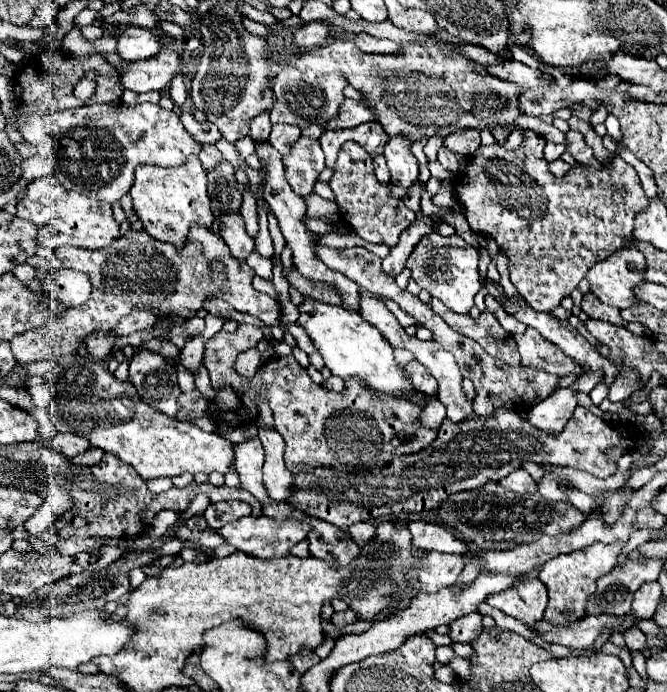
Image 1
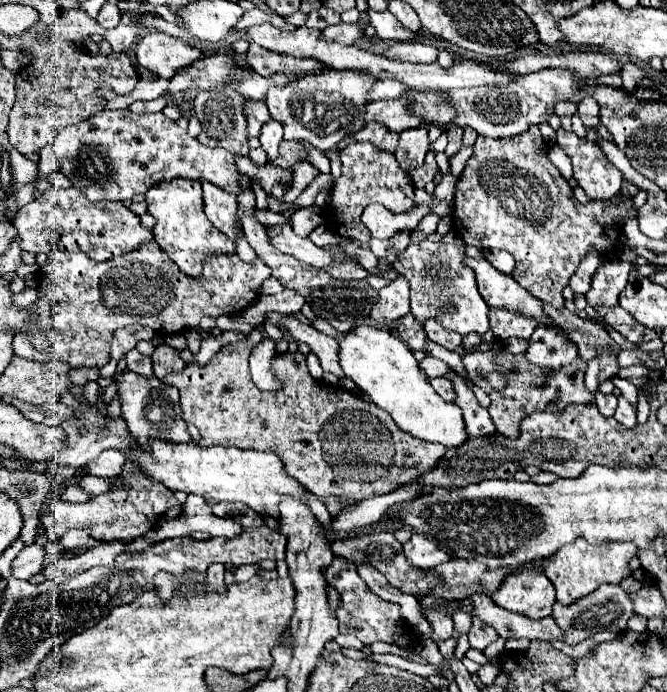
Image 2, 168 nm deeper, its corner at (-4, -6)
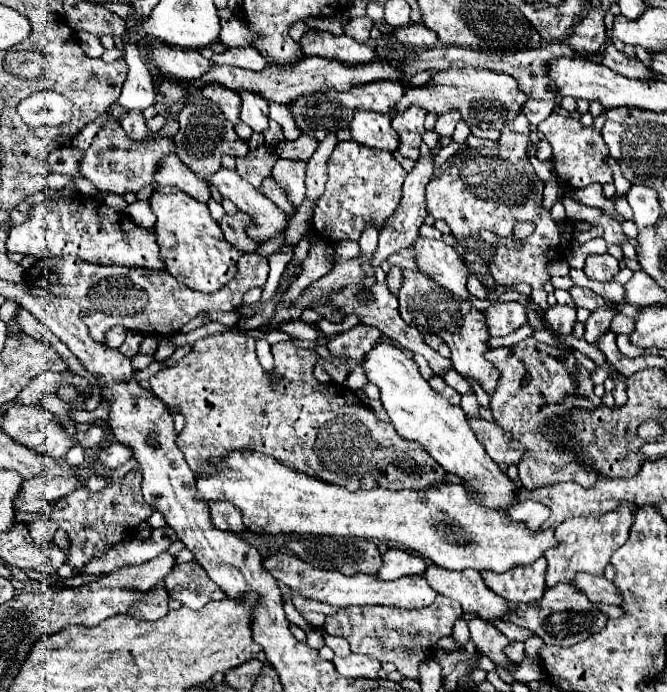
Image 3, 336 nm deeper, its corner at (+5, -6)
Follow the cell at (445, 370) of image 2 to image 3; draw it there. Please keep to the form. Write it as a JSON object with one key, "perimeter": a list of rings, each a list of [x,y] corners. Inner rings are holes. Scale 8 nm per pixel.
{"perimeter":[[[455,369],[443,371],[443,373],[441,373],[441,377],[443,377],[443,379],[445,379],[445,381],[447,381],[447,383],[449,383],[453,389],[457,389],[459,393],[473,391],[473,389],[471,389],[471,385],[469,385],[469,383],[467,383],[467,381],[465,381],[465,379],[463,379],[463,377],[461,377],[461,375],[455,371]]]}

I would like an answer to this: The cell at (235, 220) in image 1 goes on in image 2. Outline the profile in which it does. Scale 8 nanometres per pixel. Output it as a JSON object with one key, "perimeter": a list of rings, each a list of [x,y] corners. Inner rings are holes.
{"perimeter":[[[200,181],[200,183],[202,183],[202,189],[204,189],[204,203],[208,207],[208,211],[206,211],[208,219],[222,233],[226,233],[232,241],[242,237],[242,231],[236,229],[236,225],[234,225],[234,221],[238,219],[236,197],[232,197],[226,191],[214,187],[210,181]]]}

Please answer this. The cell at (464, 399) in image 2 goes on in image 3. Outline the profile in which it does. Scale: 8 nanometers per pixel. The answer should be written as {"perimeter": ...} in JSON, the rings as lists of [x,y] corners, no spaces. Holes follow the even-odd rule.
{"perimeter":[[[469,417],[469,425],[495,463],[517,465],[517,461],[523,457],[523,445],[509,439],[497,423],[485,421],[483,417]]]}

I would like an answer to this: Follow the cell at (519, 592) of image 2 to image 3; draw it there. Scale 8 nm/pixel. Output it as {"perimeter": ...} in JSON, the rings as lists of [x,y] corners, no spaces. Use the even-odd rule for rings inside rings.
{"perimeter":[[[539,557],[533,565],[509,569],[505,573],[481,573],[485,585],[499,597],[513,603],[539,601],[545,591],[545,557]]]}

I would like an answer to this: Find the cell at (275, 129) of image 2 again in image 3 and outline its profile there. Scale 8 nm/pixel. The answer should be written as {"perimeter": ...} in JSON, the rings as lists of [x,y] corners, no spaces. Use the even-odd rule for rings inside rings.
{"perimeter":[[[253,93],[241,95],[241,121],[247,123],[255,133],[265,133],[269,129],[269,103]]]}

